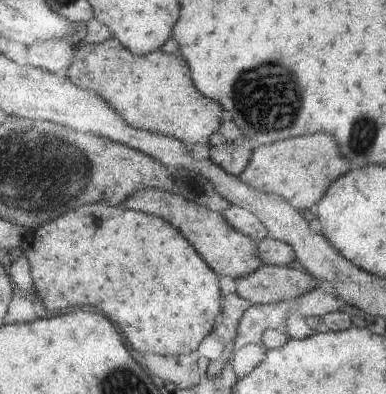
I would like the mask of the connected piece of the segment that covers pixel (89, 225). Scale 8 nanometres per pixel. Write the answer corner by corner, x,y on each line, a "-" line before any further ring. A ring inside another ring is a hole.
107,202
86,204
77,210
71,210
63,216
55,218
53,222
45,224
41,228
36,228
26,241
23,253
30,265
35,292
41,297
47,310
61,310
61,308
67,308
69,304
71,306
73,304
89,304
95,308
103,308
103,314
107,314
113,322
117,322
123,328
129,342
133,344
133,348
143,352
143,354
151,352
150,355
176,357
197,351
201,342
214,332
217,315
222,309
223,298
221,297
221,288
219,288
220,275
209,266
208,262
200,255
200,251
189,242
188,238
185,238
184,234
181,234
177,227
161,217
145,214
141,211
125,210
125,208
111,206

